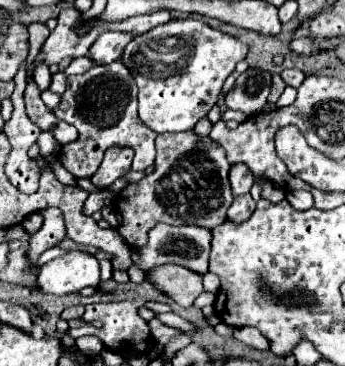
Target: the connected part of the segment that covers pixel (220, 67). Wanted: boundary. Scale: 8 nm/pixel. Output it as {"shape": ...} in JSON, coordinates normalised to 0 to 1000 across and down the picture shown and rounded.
{"shape":[[[557,49],[499,55],[406,104],[383,104],[354,148],[354,175],[400,230],[406,328],[458,366],[557,355],[580,322],[603,317],[638,262],[649,219],[713,148],[719,126],[678,98]]]}

